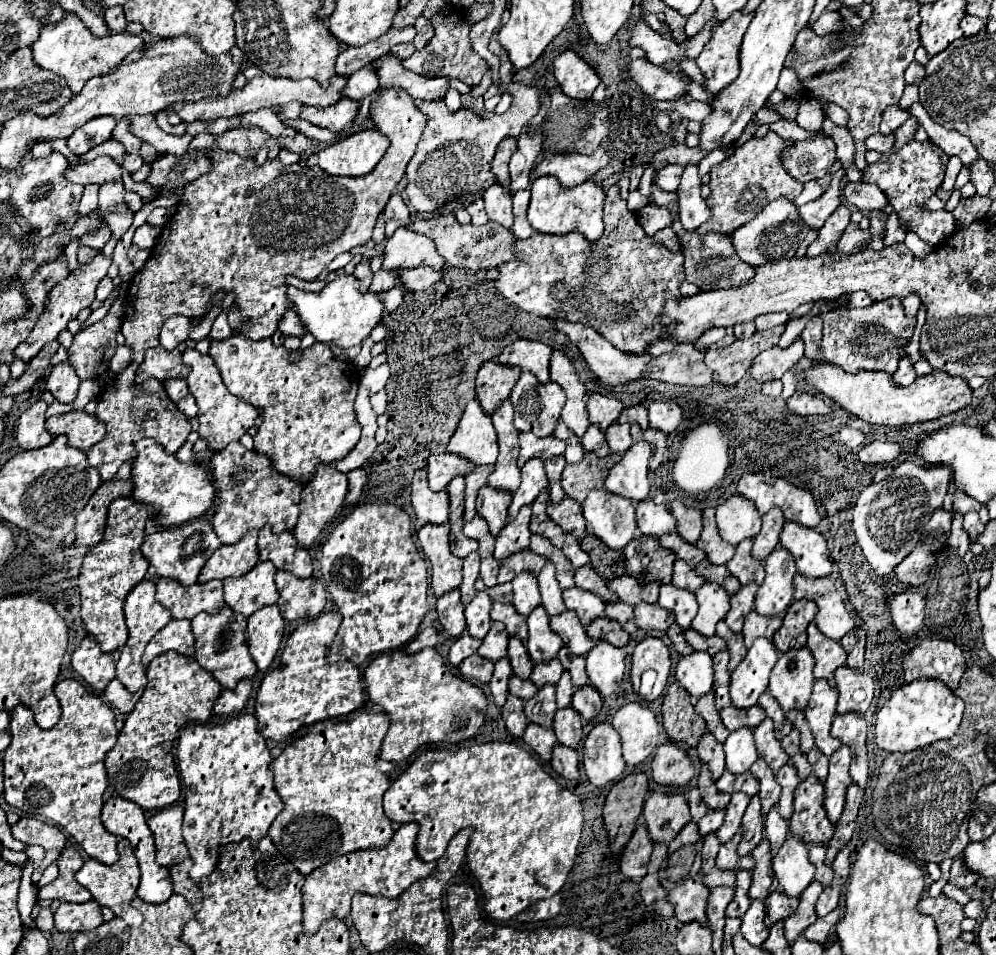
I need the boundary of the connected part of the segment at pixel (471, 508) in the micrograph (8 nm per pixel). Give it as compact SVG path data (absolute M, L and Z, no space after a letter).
M477 465L475 471L467 473L465 475L465 521L469 521L469 517L475 517L475 497L477 497L477 491L481 489L483 483L487 483L487 477L491 473L493 465Z

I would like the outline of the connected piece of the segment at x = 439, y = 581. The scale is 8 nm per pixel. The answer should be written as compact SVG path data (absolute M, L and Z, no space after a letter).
M427 523L419 529L417 537L419 537L419 543L421 543L427 559L431 561L433 593L439 597L439 595L459 587L463 559L455 557L449 551L449 523L441 523L441 525Z

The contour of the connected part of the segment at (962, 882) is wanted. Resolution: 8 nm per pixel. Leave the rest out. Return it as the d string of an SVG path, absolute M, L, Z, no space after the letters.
M961 855L955 857L955 861L953 861L953 867L949 871L949 875L951 875L949 883L953 883L957 889L969 889L977 883L979 877L975 877L973 873L967 873L967 869L963 869L963 865L959 865L959 859L961 859Z

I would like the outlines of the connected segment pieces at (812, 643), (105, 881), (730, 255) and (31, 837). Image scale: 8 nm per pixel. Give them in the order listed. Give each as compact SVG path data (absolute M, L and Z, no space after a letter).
M811 623L807 627L807 647L811 649L813 657L815 657L815 679L827 679L829 685L835 685L835 679L833 679L833 673L839 665L845 665L845 659L847 659L847 653L845 649L841 647L839 641L833 641L833 639L827 639L815 623Z
M121 839L119 841L119 855L121 859L115 863L115 865L103 865L95 859L87 859L83 863L83 867L77 871L77 881L87 887L93 895L93 899L103 905L103 907L109 907L117 917L121 917L129 927L139 927L143 923L143 915L131 907L131 901L137 893L137 885L139 885L139 867L137 867L137 859L133 855L133 849L129 845L127 839Z
M685 233L683 247L685 247L683 255L685 255L687 281L695 283L701 291L735 287L735 285L741 285L743 281L749 281L755 273L753 265L739 259L729 233L707 233L707 237L703 237L703 241L699 241L697 233Z
M21 817L21 819L11 827L11 833L13 833L15 839L23 841L25 845L41 845L41 847L45 849L45 859L43 859L43 863L35 869L35 873L33 873L33 883L39 881L39 877L41 877L41 867L45 869L49 863L53 863L53 861L61 855L61 851L63 851L63 847L65 847L65 841L67 841L65 835L63 835L57 827L47 825L47 823L39 821L39 819L33 819L33 817Z

